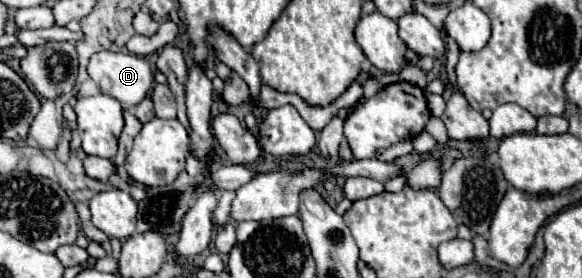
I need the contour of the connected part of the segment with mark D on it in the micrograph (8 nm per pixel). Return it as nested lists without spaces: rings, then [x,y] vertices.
[[[99,51],[95,55],[91,55],[89,59],[89,77],[97,83],[97,87],[101,89],[101,93],[121,101],[123,105],[127,107],[133,107],[137,105],[141,99],[147,97],[147,93],[151,91],[153,87],[153,71],[149,67],[149,63],[145,61],[145,57],[139,57],[139,55],[133,55],[129,51],[119,51],[119,53],[113,53],[113,51]]]

